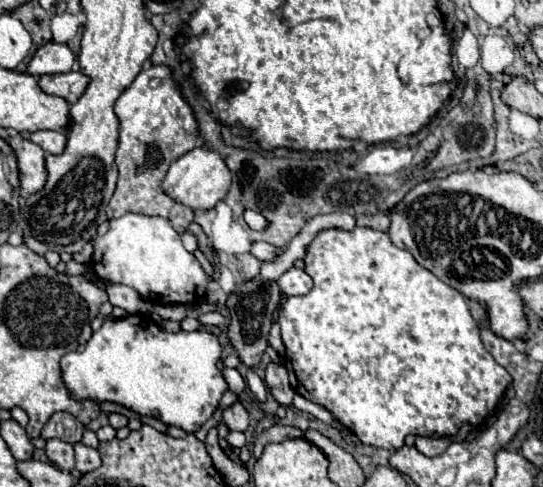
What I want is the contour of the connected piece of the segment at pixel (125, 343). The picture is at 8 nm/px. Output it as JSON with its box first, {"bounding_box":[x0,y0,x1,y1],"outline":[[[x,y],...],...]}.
{"bounding_box":[61,316,227,432],"outline":[[[125,316],[119,320],[105,320],[103,326],[93,332],[83,352],[69,352],[61,358],[63,382],[69,388],[69,394],[77,400],[95,400],[95,402],[115,402],[121,404],[139,416],[153,416],[167,426],[179,426],[185,432],[195,432],[207,418],[217,410],[227,382],[217,368],[221,358],[221,346],[217,336],[195,330],[177,334],[163,332],[149,316]]]}

